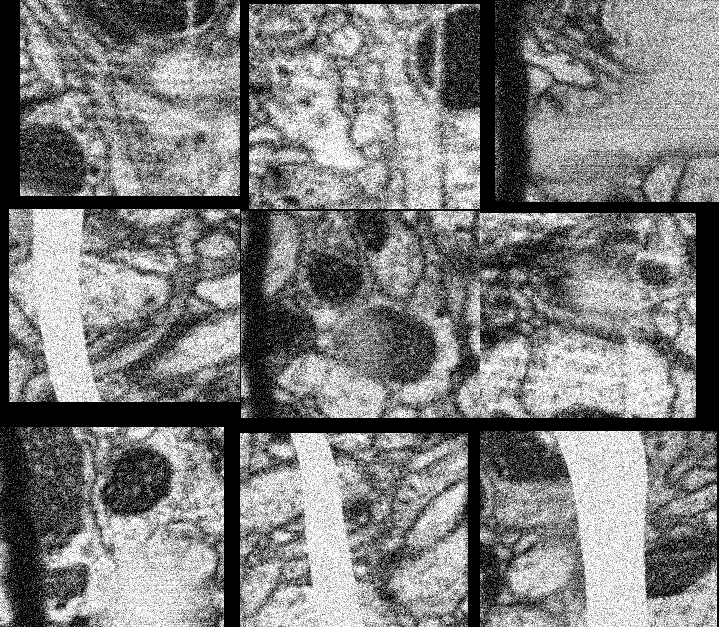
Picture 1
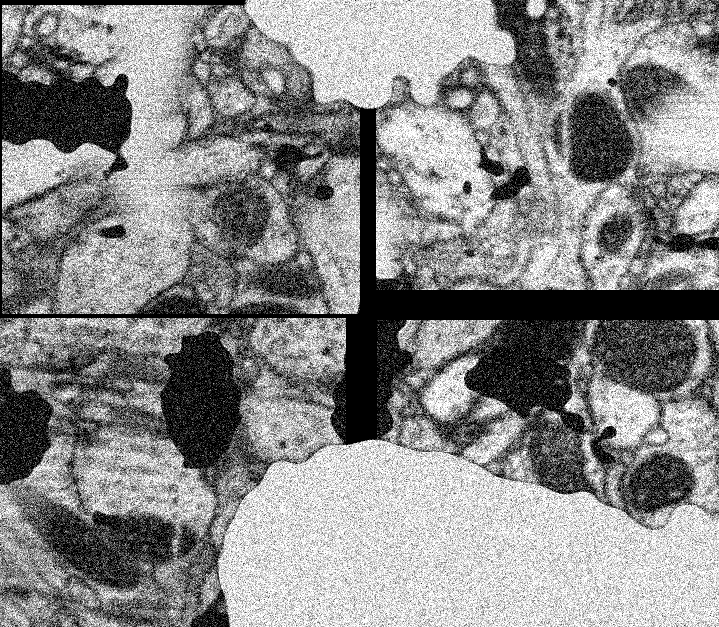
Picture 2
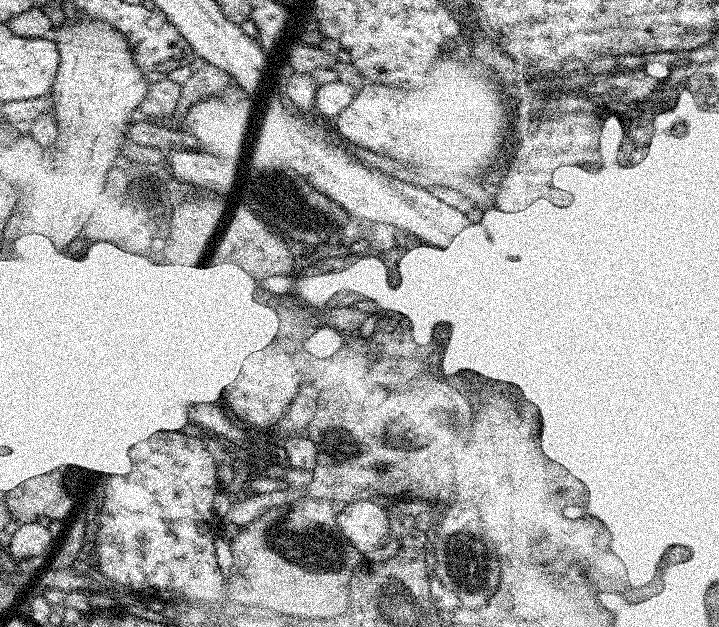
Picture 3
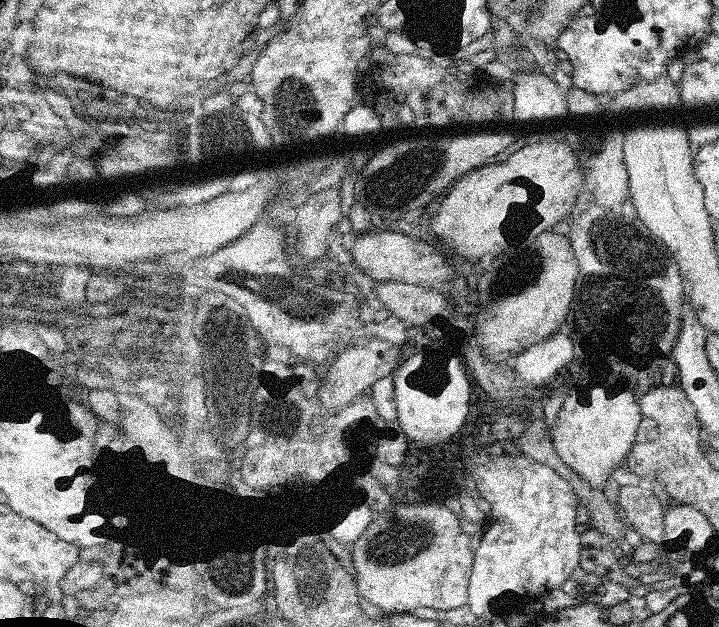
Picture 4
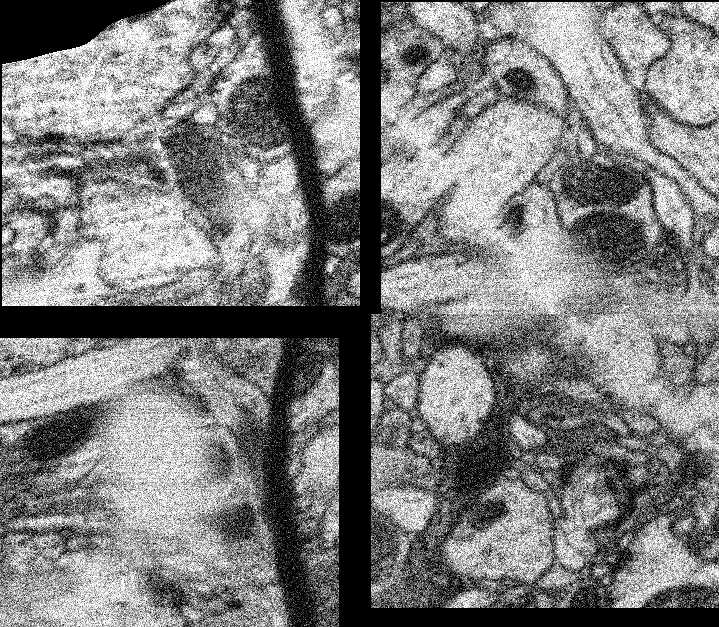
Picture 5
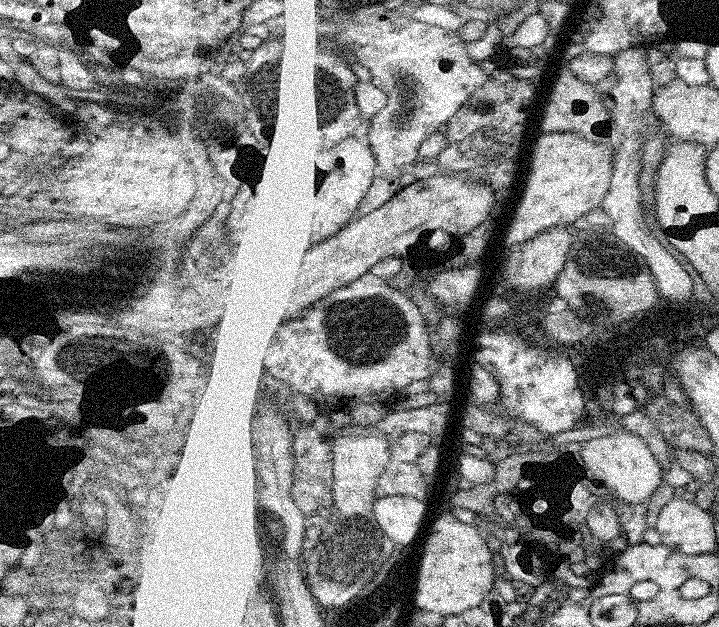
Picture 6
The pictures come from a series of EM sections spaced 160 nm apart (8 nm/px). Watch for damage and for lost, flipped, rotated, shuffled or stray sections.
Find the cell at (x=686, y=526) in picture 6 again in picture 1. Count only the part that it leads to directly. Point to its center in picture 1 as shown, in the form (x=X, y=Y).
(x=199, y=563)

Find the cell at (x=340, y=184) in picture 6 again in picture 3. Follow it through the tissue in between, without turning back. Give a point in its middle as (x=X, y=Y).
(x=405, y=126)

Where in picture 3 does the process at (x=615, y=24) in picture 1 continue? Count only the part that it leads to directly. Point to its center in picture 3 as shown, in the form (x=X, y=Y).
(x=95, y=88)

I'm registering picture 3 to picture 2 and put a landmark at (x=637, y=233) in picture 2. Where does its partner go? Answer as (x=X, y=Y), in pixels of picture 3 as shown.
(x=444, y=563)

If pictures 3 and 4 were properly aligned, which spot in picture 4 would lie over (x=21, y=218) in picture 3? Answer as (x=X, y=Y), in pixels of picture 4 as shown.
(x=696, y=195)

